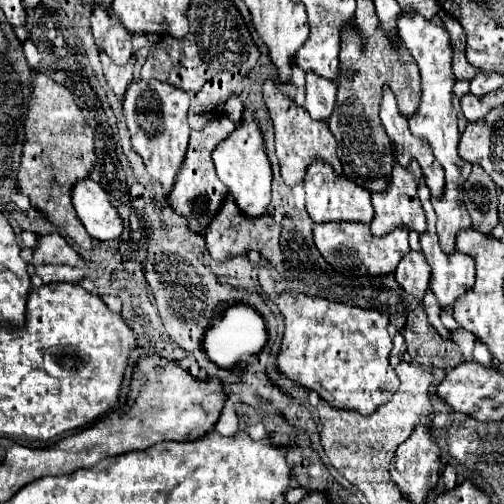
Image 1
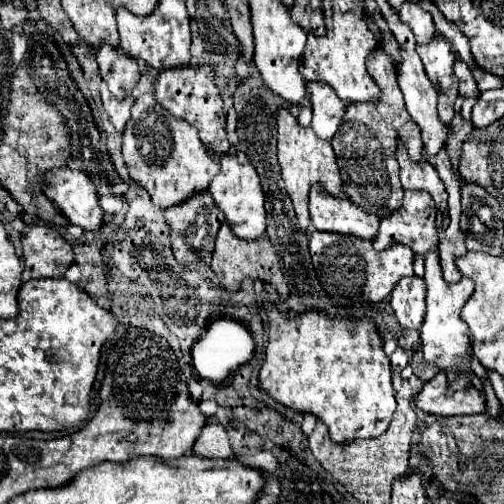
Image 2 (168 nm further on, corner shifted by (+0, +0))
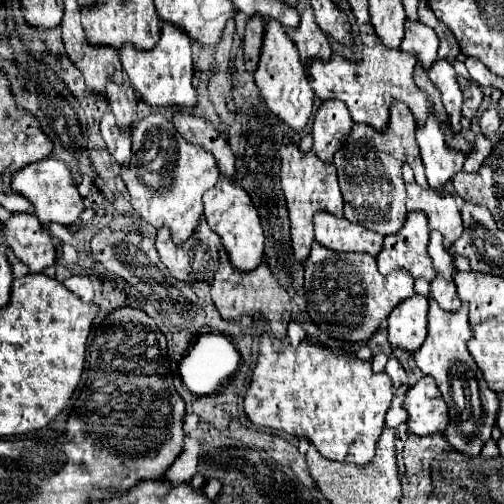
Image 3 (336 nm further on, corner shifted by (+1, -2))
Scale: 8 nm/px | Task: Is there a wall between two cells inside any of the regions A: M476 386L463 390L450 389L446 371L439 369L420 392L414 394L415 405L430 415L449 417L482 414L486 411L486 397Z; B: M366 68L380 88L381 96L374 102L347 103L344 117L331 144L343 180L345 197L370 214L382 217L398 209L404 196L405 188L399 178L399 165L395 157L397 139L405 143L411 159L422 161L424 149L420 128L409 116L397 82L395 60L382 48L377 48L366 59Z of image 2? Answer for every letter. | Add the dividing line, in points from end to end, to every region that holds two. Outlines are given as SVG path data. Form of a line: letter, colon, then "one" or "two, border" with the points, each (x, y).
A: one
B: one

